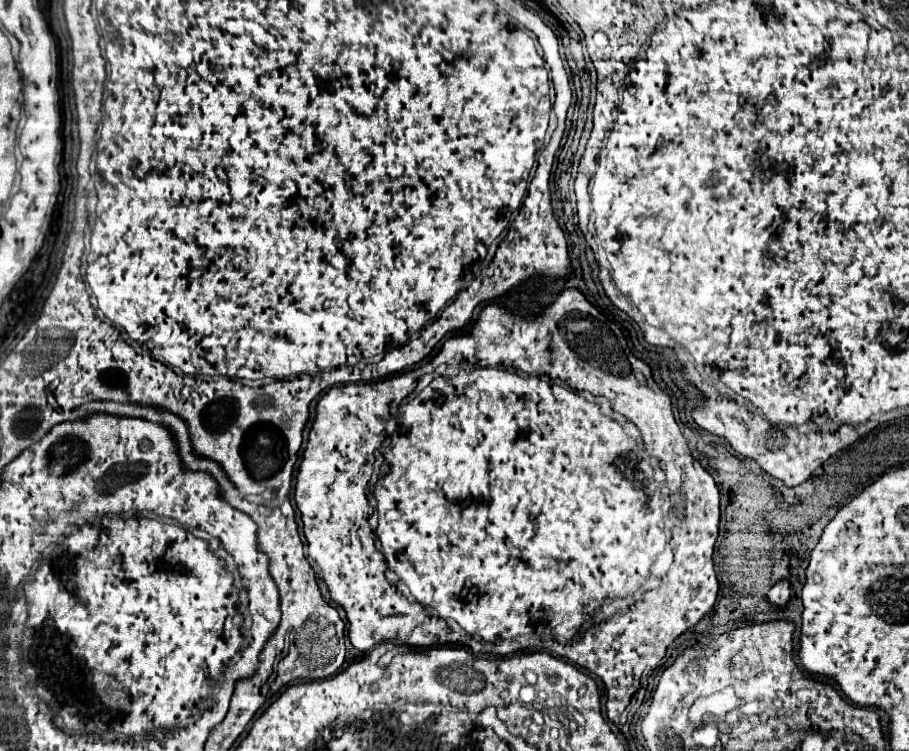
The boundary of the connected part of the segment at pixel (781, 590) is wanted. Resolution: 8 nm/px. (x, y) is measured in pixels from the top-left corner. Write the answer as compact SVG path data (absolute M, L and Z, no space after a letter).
M779 581L767 593L767 601L775 609L783 609L789 603L789 597L791 597L791 593L789 593L789 581Z

